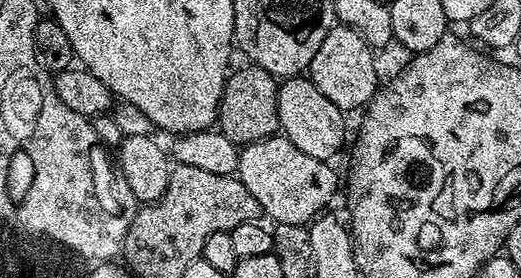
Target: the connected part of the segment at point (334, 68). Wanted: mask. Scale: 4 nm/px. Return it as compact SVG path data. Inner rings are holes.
M335 23L332 30L328 30L328 38L320 42L320 50L316 50L316 58L312 58L308 69L308 78L332 102L342 109L343 113L350 114L353 108L365 109L380 87L378 80L378 64L374 61L375 49L371 48L356 30L346 24Z

